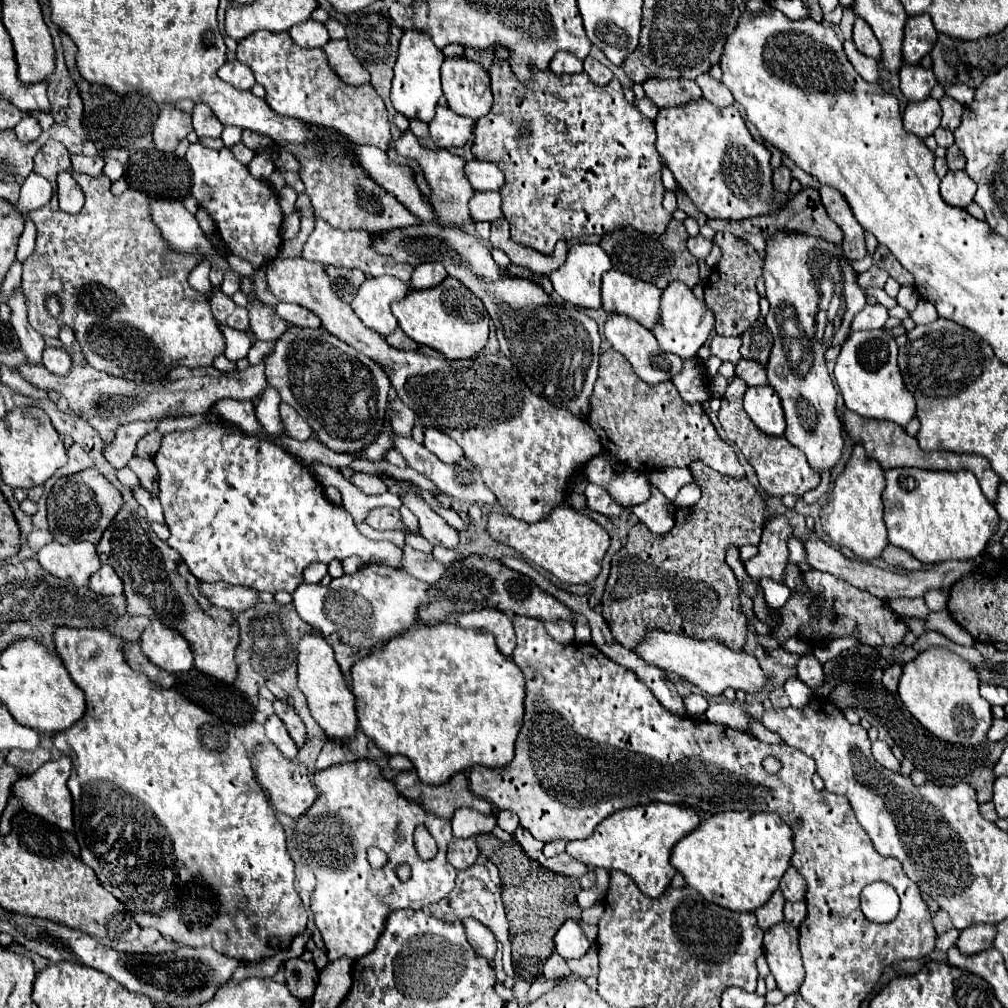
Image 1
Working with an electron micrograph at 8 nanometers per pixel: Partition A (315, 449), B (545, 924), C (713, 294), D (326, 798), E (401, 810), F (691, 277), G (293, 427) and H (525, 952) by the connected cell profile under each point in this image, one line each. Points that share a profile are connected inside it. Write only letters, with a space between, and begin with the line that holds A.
A
B H
C
D E
F
G

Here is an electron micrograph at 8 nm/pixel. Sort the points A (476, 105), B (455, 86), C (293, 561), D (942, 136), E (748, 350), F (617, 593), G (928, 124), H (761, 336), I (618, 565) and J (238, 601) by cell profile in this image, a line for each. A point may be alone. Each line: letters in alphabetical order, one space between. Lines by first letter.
A B
C
D
E H
F I
G
J

